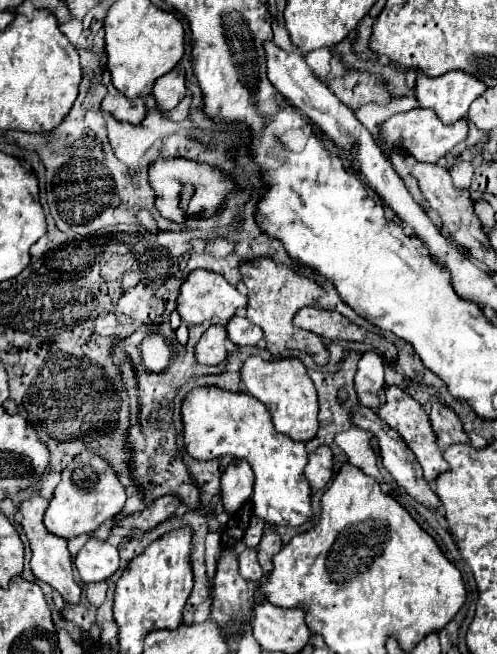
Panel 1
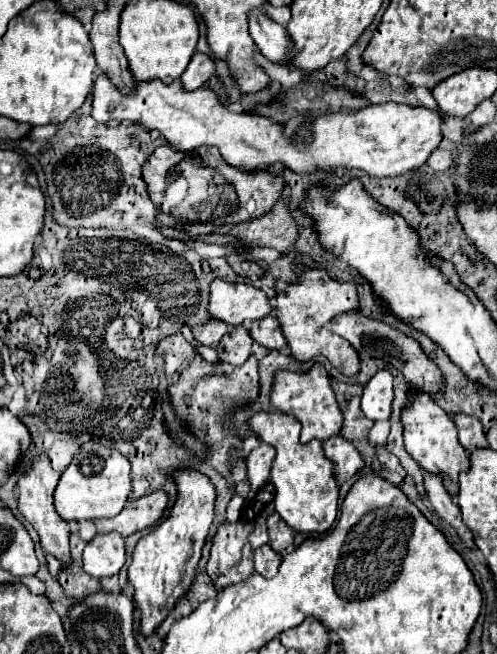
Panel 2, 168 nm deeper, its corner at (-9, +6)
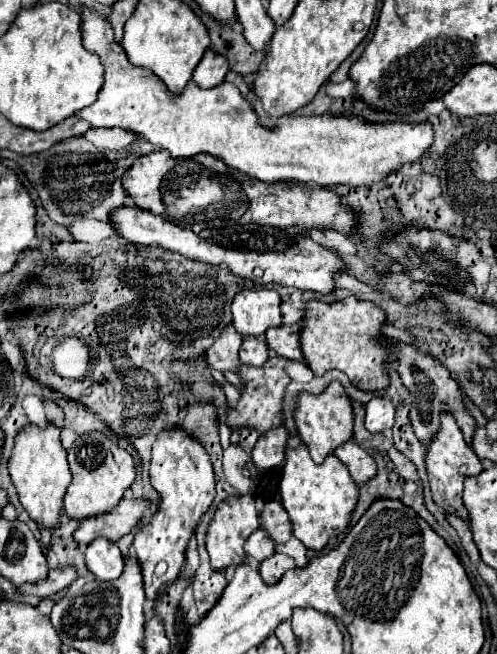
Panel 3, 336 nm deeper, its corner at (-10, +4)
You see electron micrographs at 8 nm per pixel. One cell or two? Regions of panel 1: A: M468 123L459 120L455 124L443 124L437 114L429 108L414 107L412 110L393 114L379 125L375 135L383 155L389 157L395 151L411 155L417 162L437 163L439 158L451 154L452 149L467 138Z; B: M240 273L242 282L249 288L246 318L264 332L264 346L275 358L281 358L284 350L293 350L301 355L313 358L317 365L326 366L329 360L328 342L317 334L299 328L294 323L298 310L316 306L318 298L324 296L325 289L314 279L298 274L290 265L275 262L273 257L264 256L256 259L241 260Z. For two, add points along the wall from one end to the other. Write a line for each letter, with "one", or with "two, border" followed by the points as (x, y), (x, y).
A: one
B: one

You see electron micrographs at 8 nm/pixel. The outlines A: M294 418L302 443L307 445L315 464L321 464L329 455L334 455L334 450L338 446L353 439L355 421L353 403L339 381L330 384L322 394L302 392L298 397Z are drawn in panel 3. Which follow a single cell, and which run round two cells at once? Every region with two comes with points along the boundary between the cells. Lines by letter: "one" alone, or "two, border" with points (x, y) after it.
A: one

